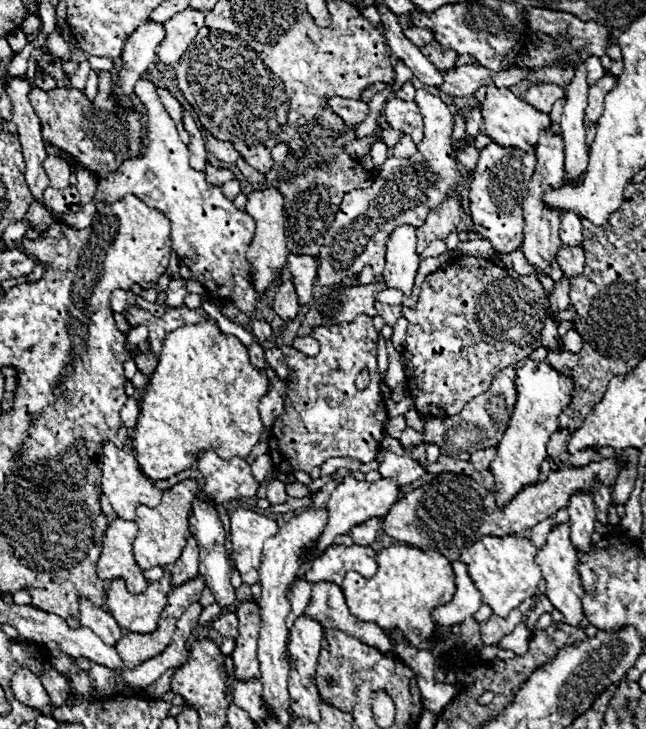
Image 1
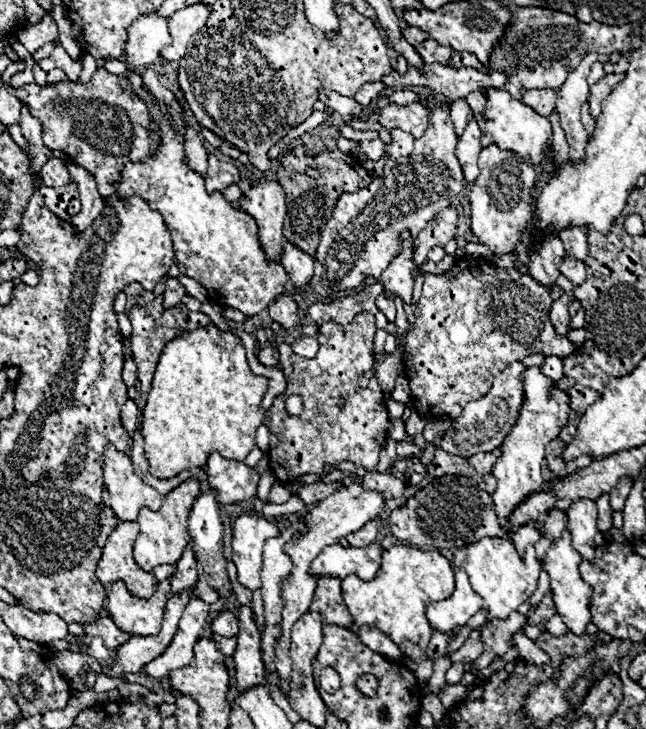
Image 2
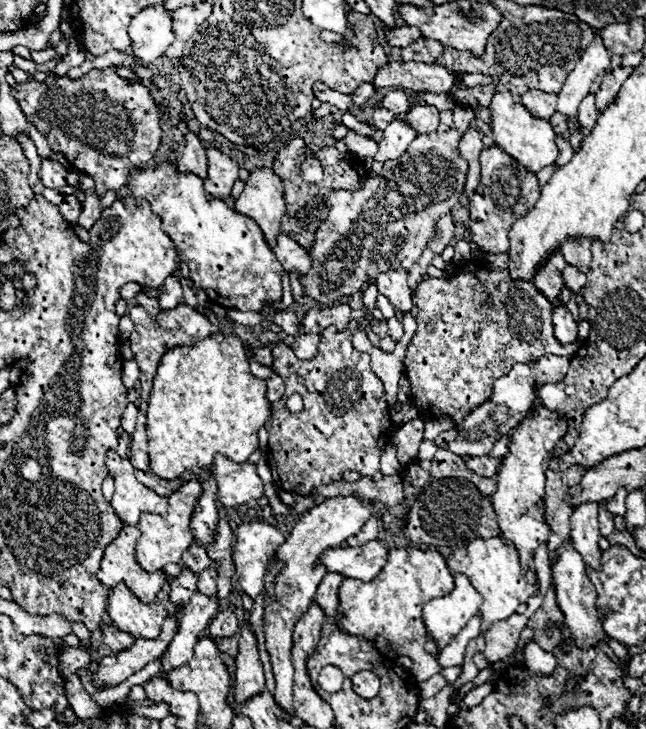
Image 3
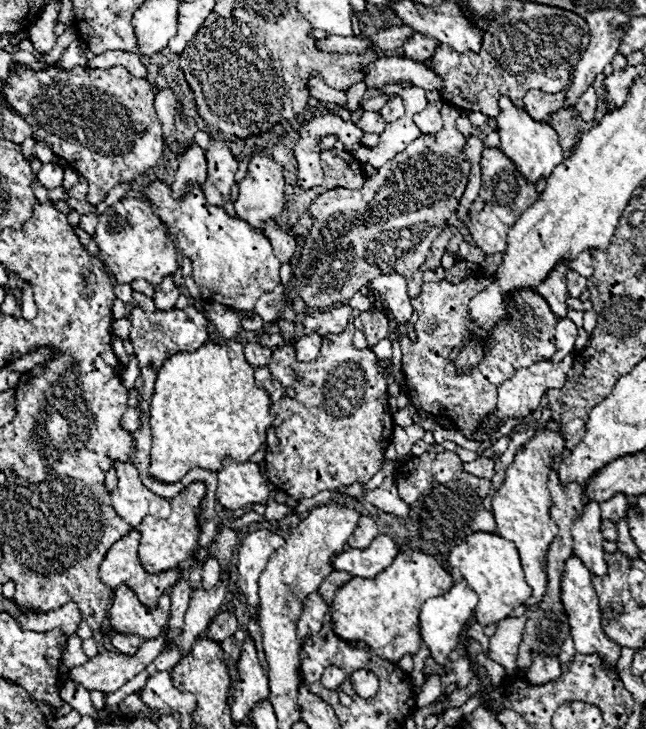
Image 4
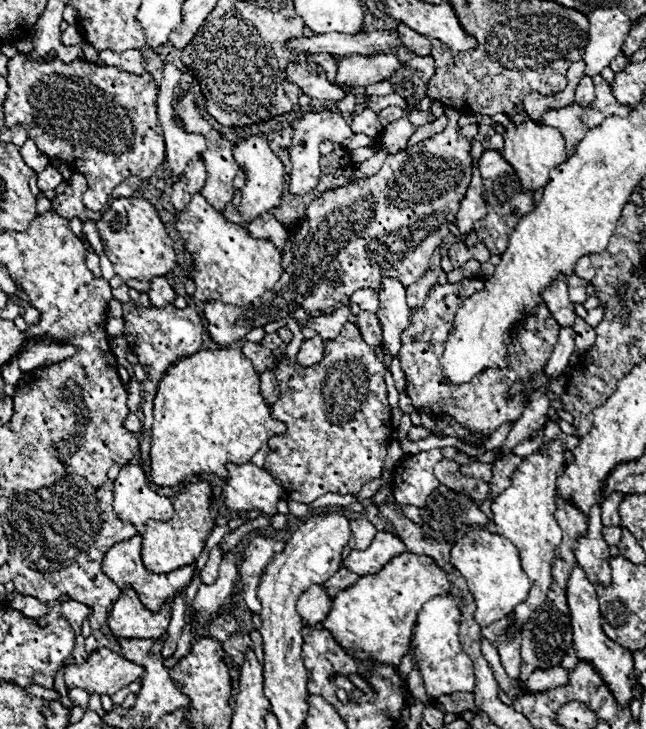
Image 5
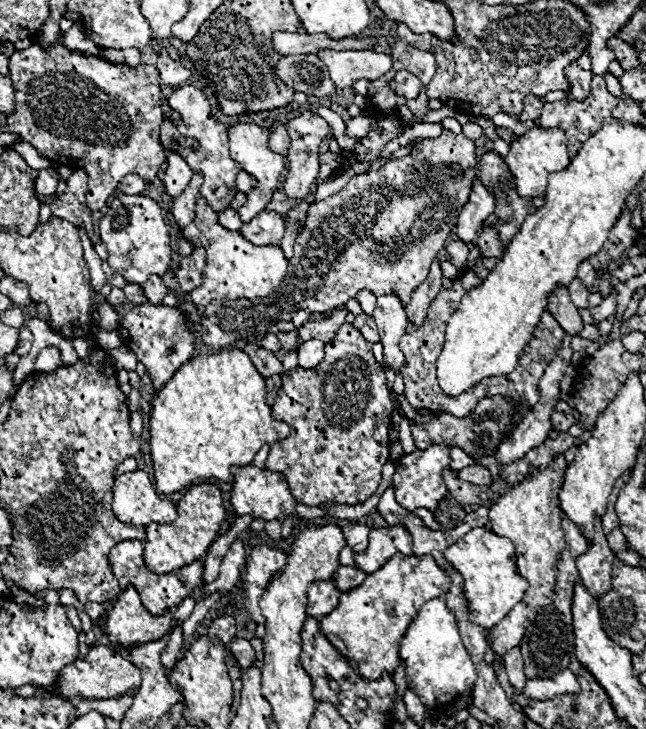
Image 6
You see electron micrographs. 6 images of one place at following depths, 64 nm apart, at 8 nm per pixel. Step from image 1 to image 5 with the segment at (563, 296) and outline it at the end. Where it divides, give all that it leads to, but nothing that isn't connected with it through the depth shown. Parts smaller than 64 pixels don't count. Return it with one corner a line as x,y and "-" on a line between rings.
560,328
560,336
558,336
558,344
554,346
552,350
552,356
550,356
550,362
546,364
546,378
560,378
562,372
566,370
566,366
570,364
570,358
572,354
576,352
576,346
574,346
574,330
572,328

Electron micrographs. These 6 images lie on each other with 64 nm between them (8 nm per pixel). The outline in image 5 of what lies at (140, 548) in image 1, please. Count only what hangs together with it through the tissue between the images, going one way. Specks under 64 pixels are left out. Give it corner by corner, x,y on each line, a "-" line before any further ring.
190,484
174,500
174,518
170,522
148,522
142,532
142,562
154,574
166,574
186,564
194,564
202,554
206,540
216,526
218,504
212,498
212,484

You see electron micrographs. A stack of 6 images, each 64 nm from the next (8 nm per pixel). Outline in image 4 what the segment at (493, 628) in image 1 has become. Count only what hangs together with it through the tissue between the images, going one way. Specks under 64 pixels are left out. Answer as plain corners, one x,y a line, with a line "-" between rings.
526,616
520,618
506,618
498,622
496,634
490,638
490,656
494,662
502,664
508,676
518,674
516,658
518,658
518,646
524,634

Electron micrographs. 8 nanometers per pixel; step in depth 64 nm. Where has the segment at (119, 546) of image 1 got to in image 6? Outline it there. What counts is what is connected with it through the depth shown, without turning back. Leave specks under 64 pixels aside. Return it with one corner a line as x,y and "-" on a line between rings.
126,540
126,542
118,542
118,546
114,546
114,550
110,550
110,564
112,564
112,572
114,576
118,578
118,582
124,586
124,584
132,584
140,598
142,598
142,604
146,606
146,610
150,614
164,614
168,612
170,608
176,608
182,604
182,600
186,596
192,596
196,590
202,592
204,588
204,580
202,580
202,562
196,560
184,568
178,568
174,572
168,572
168,574
156,574
156,572
150,572
144,564
144,544
142,540

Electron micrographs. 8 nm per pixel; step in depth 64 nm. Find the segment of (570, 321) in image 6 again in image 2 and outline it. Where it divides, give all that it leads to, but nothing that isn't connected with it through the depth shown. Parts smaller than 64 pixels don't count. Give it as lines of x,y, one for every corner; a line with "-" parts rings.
552,236
532,252
528,274
534,280
538,280
544,288
548,288
556,284
562,262
564,262
564,246
558,236

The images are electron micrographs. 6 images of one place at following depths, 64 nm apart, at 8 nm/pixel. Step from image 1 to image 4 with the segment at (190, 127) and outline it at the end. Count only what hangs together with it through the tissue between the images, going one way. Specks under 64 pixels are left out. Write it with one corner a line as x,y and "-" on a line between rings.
192,146
184,158
180,160
180,166
178,166
178,172
174,176
174,184
172,184
172,190
174,190
174,198
182,196
184,190
186,190
186,184
198,184
202,186
202,182
206,182
206,156
204,156
204,150
198,148
198,146

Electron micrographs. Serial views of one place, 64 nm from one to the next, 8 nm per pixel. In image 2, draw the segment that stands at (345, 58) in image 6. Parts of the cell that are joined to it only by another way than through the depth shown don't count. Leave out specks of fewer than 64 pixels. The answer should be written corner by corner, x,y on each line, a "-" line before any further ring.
408,64
408,72
404,76
392,70
386,78
380,78
380,82
388,88
424,86
444,94
450,100
458,100
480,88
500,88
504,84
504,74
482,74
474,68
450,68
444,64
426,64
420,72

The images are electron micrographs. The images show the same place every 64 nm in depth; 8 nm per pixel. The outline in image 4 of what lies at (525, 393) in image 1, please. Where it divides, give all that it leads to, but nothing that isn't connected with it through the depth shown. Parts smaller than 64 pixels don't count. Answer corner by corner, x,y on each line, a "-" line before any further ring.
542,426
536,428
536,438
526,442
526,450
516,454
514,462
506,470
506,480
502,488
492,498
492,514
496,520
496,534
512,540
520,552
520,560
524,566
526,580
530,582
534,594
530,602
524,606
526,610
534,604
540,604
540,600
546,594
546,556
550,550
552,540
558,536
558,526
550,518
550,492
548,492
548,476
552,460
558,458
564,452
564,438
560,434
554,434

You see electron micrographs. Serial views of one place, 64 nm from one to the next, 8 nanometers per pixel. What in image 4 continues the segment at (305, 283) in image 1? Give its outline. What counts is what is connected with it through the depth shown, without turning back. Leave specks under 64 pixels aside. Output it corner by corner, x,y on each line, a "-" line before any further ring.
274,220
266,222
260,232
270,240
274,254
280,258
280,262
286,262
286,260
292,258
294,248
296,248
296,240
290,234
286,234

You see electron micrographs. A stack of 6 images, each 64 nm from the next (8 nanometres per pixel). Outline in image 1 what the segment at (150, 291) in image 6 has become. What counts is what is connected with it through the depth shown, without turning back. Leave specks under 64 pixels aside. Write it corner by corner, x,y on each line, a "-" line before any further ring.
170,280
168,290
166,290
166,306
182,306
184,304
184,296
188,294
184,280

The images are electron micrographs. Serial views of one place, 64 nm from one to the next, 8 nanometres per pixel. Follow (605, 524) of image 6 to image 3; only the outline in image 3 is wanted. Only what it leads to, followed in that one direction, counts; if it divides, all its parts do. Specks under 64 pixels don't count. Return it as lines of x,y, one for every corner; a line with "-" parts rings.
618,490
616,496
606,502
606,510
610,510
612,516
624,516
626,514
626,496
628,496
626,490

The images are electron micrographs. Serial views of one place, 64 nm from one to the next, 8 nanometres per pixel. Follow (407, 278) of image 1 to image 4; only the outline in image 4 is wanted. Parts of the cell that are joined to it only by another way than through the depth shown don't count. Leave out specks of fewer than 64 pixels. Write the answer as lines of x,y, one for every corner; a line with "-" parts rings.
384,274
372,282
384,300
384,316
398,324
408,324
412,318
412,304
406,292
406,280
400,274

